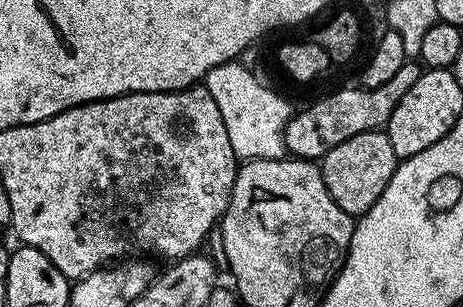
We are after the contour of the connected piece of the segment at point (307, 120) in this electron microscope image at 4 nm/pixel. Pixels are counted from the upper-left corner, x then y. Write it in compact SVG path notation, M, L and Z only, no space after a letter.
M407 62L399 66L399 71L389 81L383 82L383 86L341 88L338 92L333 92L330 96L307 105L302 112L294 111L285 127L286 153L299 160L317 162L331 150L335 150L339 142L347 142L347 138L355 138L355 134L384 129L388 125L395 106L399 106L403 94L407 94L407 90L415 86L422 71L420 63Z

